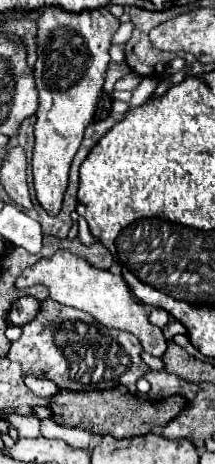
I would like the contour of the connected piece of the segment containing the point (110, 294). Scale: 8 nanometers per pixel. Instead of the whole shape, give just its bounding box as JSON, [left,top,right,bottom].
[17,250,167,356]

